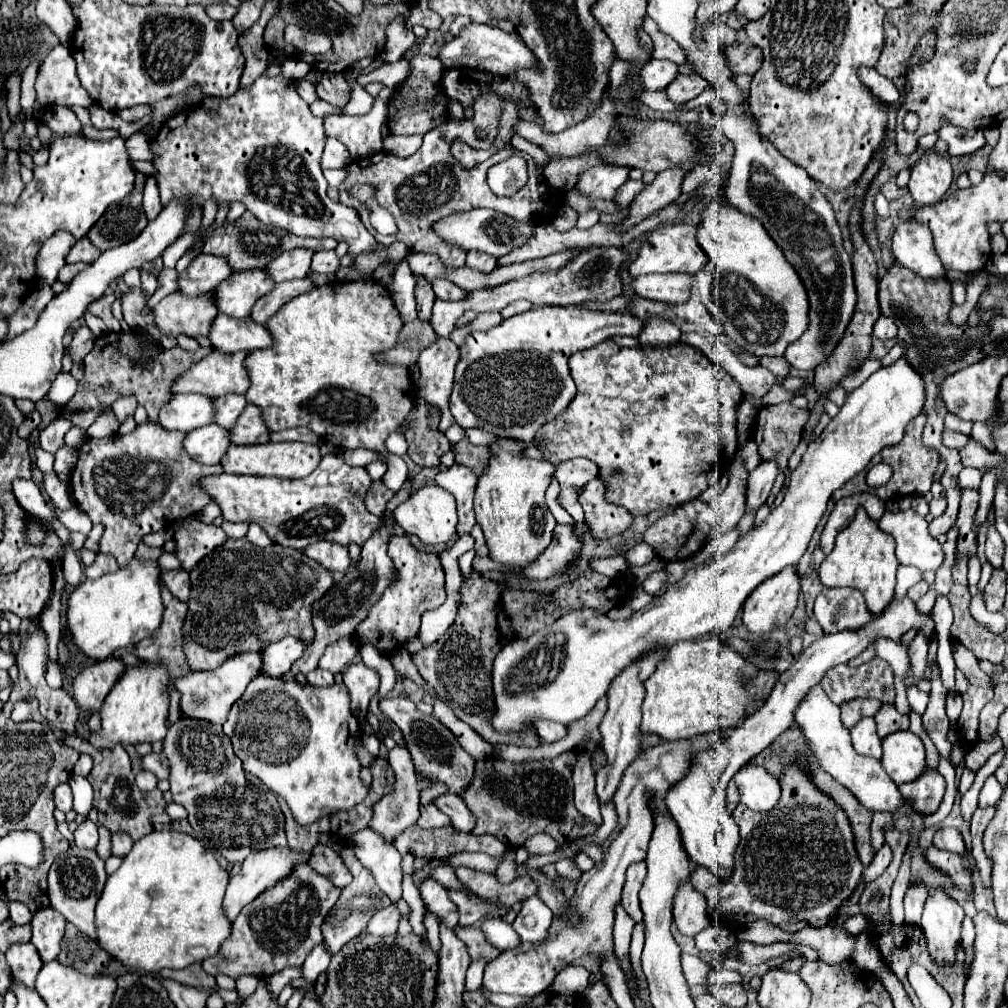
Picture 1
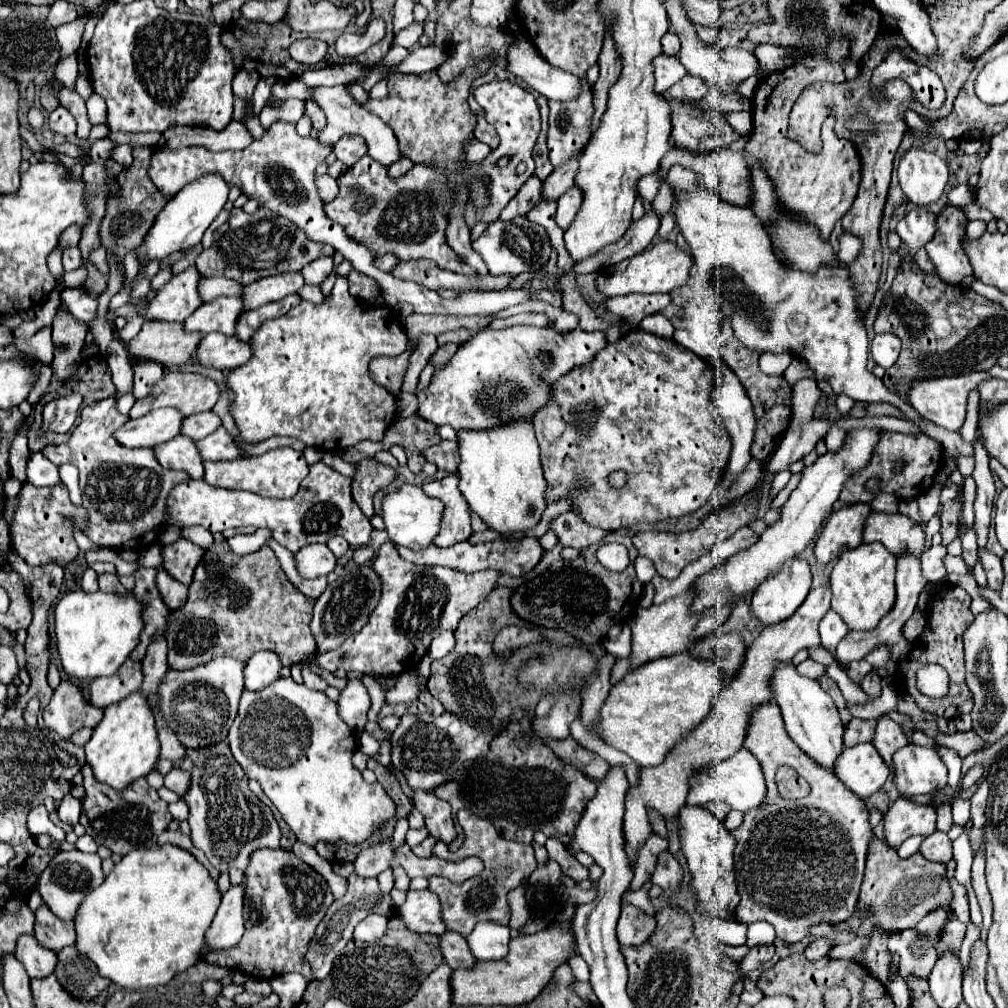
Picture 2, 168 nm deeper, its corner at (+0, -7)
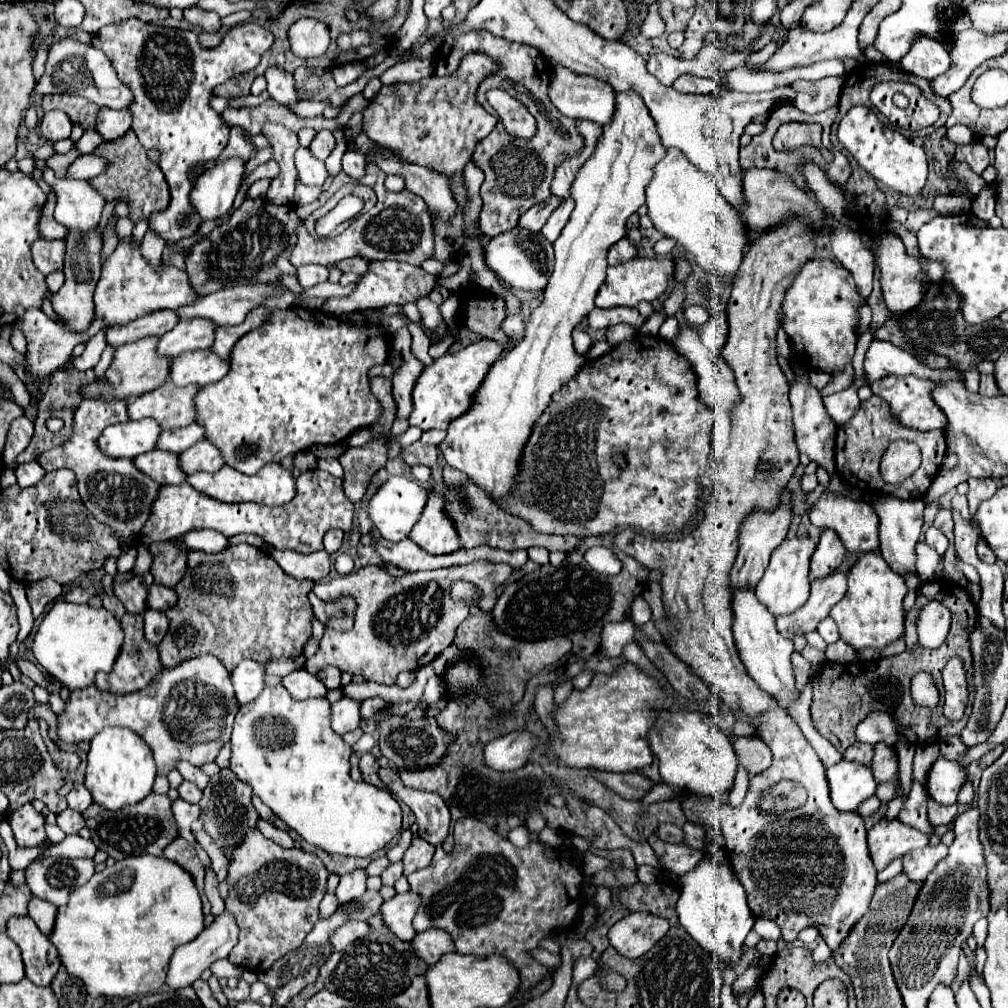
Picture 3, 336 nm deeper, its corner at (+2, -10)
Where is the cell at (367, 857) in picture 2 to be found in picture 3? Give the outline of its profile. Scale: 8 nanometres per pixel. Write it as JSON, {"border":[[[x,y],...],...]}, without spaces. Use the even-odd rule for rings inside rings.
{"border":[[[357,869],[357,871],[343,875],[341,881],[339,881],[339,887],[335,891],[339,907],[349,903],[349,901],[355,901],[357,897],[361,897],[365,893],[365,881],[367,881],[367,875],[365,875],[363,869]]]}

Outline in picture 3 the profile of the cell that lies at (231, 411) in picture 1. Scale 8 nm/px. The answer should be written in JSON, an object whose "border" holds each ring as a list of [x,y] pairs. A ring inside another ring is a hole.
{"border":[[[191,423],[185,429],[171,429],[171,431],[161,431],[159,439],[157,439],[157,449],[163,451],[173,451],[173,453],[183,453],[185,449],[189,449],[193,443],[201,441],[205,435],[203,427],[197,423]]]}

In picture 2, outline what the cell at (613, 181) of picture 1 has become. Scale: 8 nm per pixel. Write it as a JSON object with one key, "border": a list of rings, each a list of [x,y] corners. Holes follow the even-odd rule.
{"border":[[[573,186],[567,194],[563,194],[559,200],[557,200],[557,214],[555,214],[555,222],[567,230],[571,226],[571,222],[575,220],[579,208],[581,208],[581,202],[583,202],[583,190],[579,186]]]}

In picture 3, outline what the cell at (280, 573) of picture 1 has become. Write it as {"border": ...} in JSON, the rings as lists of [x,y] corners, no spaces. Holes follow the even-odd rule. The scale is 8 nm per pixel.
{"border":[[[247,543],[227,547],[221,553],[189,551],[187,573],[175,587],[175,593],[179,597],[177,605],[167,611],[169,631],[157,645],[161,665],[175,667],[185,659],[211,653],[225,665],[227,671],[233,671],[233,667],[243,659],[267,663],[269,659],[283,655],[291,657],[303,653],[303,647],[311,635],[313,609],[307,599],[311,589],[313,581],[297,581],[285,575],[285,571],[277,567],[277,561],[271,557],[271,553]]]}

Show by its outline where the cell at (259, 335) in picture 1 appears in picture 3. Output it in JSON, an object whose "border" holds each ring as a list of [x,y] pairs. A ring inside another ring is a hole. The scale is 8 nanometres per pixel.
{"border":[[[209,349],[189,351],[171,361],[169,379],[177,387],[185,387],[185,385],[205,387],[209,383],[215,383],[217,379],[223,379],[227,371],[229,371],[229,363],[225,359],[219,359],[213,351]]]}

